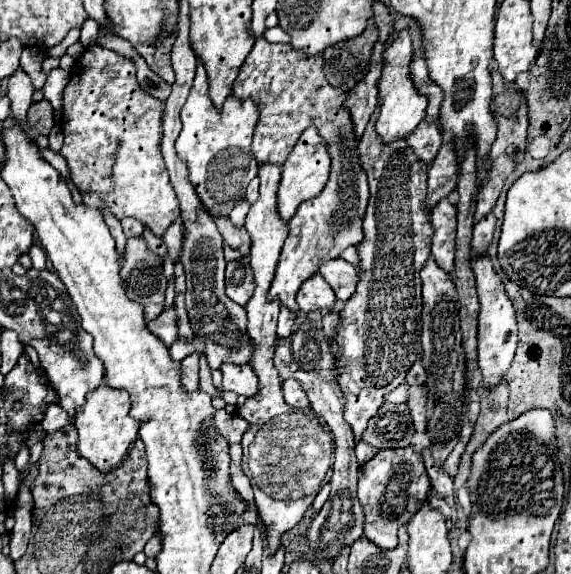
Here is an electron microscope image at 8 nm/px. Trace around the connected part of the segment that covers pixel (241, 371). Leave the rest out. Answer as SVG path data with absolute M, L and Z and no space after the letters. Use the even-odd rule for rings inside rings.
M223 364L223 368L219 370L223 374L223 390L237 392L239 396L245 396L245 398L255 396L259 382L249 364L243 364L243 366Z

